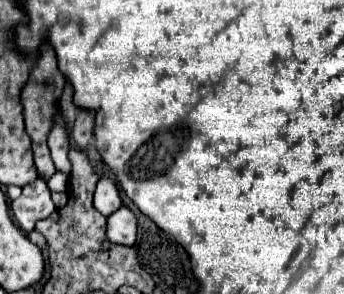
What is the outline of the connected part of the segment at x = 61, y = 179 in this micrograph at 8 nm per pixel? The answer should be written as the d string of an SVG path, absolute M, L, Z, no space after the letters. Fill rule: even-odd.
M55 172L51 178L49 178L49 188L53 190L53 192L65 192L67 190L67 180L69 180L69 176L67 174L63 174L63 172Z

